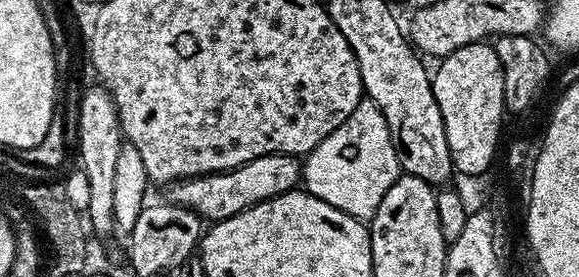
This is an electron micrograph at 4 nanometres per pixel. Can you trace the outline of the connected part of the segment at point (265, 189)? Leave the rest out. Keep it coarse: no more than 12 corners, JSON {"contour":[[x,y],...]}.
{"contour":[[260,155],[169,186],[207,222],[295,192],[303,162]]}

